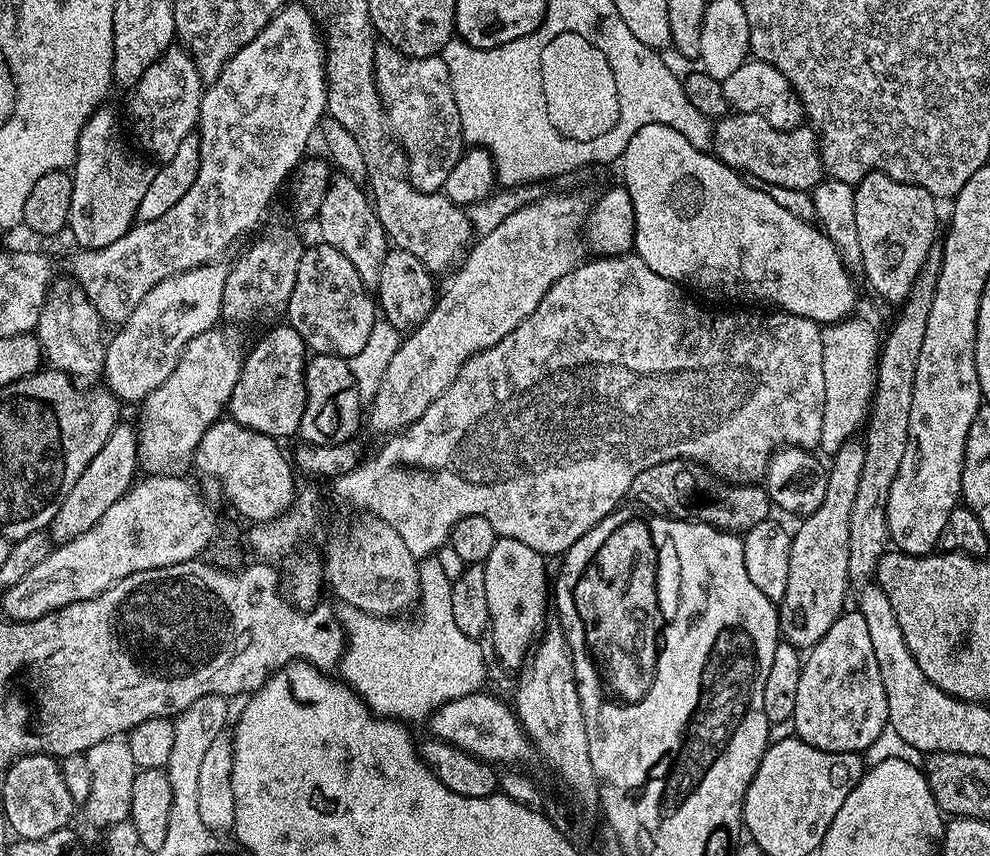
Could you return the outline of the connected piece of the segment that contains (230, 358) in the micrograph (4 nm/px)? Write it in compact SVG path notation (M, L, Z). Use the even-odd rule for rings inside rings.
M217 326L198 334L198 338L190 338L178 358L178 366L174 366L174 374L139 405L140 424L136 437L139 467L145 473L153 476L187 473L198 442L202 442L202 434L225 415L230 394L234 394L246 355L246 343L240 331L236 326Z

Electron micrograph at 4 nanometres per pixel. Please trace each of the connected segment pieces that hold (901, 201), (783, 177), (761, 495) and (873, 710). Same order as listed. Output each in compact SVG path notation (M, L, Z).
M871 172L855 185L854 215L858 225L858 246L862 246L862 276L888 304L903 305L910 286L922 270L922 262L937 243L936 207L938 201L926 190L898 182L881 172Z
M733 111L717 119L712 129L710 148L725 166L767 187L784 186L811 193L826 176L820 157L820 138L813 128L801 126L788 132L778 130L757 112Z
M686 460L658 462L658 466L650 466L650 470L642 470L632 483L631 499L647 511L656 512L659 516L670 516L673 520L691 520L709 524L712 528L721 528L724 532L743 534L749 532L758 522L769 519L774 505L765 489L759 483L733 484L725 483L724 500L711 500L702 493L707 490L708 483L714 480L713 473L702 470L701 465Z
M859 610L845 611L840 619L834 622L832 629L807 653L802 666L802 678L798 678L798 699L796 699L791 720L794 722L796 736L799 740L814 746L818 750L826 750L827 752L859 752L863 754L870 746L870 742L874 742L874 738L878 738L878 734L882 734L882 730L889 727L886 690L882 686L882 674L878 670L878 658L874 658L874 645L870 643L870 634L866 631L866 618Z

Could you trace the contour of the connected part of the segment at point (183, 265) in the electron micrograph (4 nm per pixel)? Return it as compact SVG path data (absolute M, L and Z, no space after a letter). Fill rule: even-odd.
M299 2L285 3L253 40L248 40L246 46L242 46L242 50L238 50L232 55L230 62L226 62L226 66L218 74L215 82L205 87L204 96L200 100L200 123L198 125L200 165L198 166L198 178L194 178L194 184L190 186L190 190L186 190L186 194L167 214L162 214L162 218L154 218L154 222L137 222L133 224L132 229L128 233L122 238L118 238L118 242L110 242L110 246L102 246L101 248L77 251L77 256L73 258L72 272L76 275L73 276L75 283L83 288L85 294L90 298L94 310L98 310L100 319L104 321L105 325L119 326L123 324L126 318L130 318L134 306L138 306L138 302L142 302L142 298L146 298L146 294L150 294L150 290L154 290L154 286L158 286L158 282L162 282L179 272L185 272L203 264L219 261L223 257L220 255L239 236L250 231L263 218L264 211L268 208L268 203L276 196L276 191L279 188L281 191L281 188L291 177L292 173L299 168L300 161L305 159L307 152L304 151L307 150L308 143L312 140L312 135L314 137L317 135L320 122L325 117L327 110L328 83L324 77L324 41L321 33L318 31L317 21L312 13L308 9L303 8Z

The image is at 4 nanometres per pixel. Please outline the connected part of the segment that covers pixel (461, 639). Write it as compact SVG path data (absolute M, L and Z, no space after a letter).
M437 558L421 559L419 565L420 617L413 624L407 624L404 618L371 616L349 604L338 608L346 641L339 675L371 712L397 722L431 717L446 702L466 698L466 694L485 687L481 641L462 634L454 623L450 607L453 580L446 578Z

